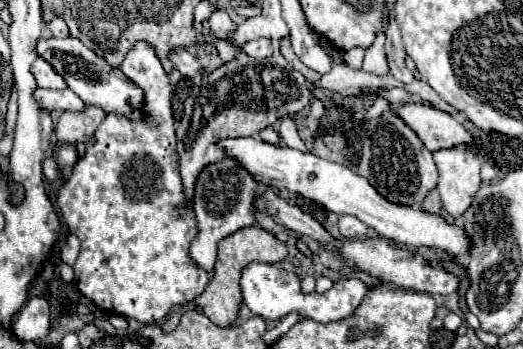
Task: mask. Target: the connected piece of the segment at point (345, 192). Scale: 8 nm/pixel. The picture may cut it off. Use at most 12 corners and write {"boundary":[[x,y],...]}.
{"boundary":[[259,138],[219,144],[259,182],[355,216],[387,240],[469,252],[441,216],[363,176]]}

